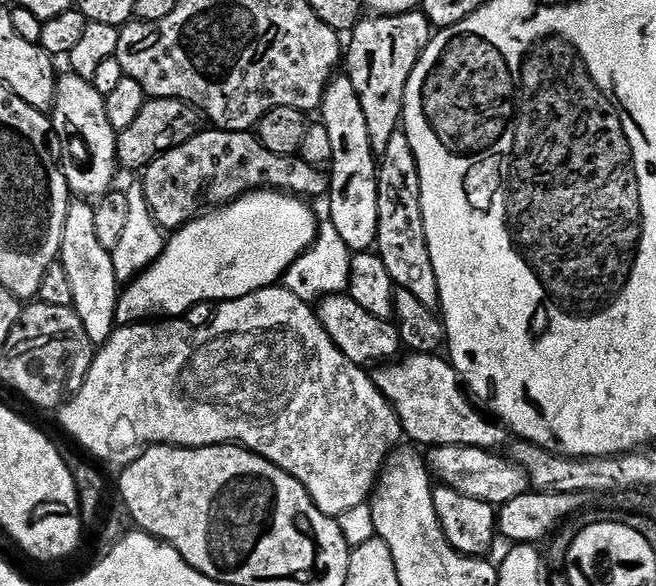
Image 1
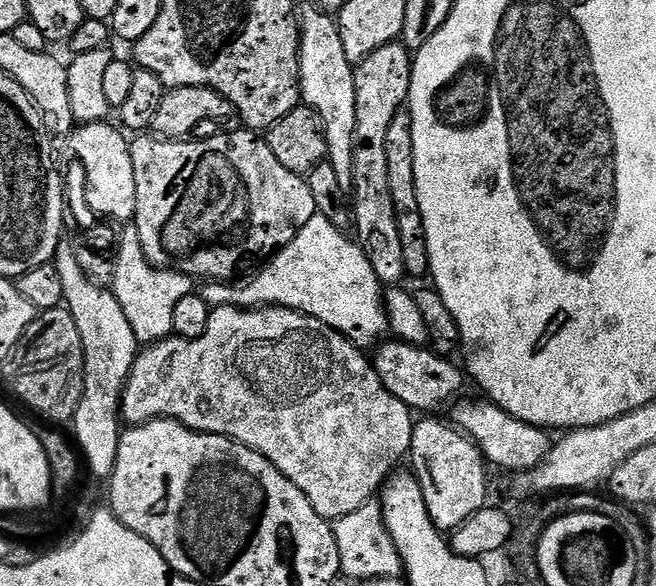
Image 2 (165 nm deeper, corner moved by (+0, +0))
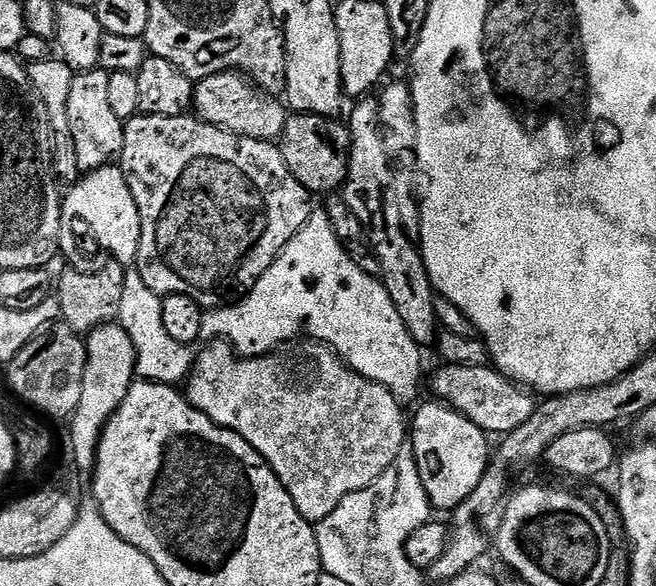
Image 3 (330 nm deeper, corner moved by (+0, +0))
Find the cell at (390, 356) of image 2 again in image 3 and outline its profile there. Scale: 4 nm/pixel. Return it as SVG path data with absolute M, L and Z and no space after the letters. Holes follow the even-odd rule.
M444 364L432 376L432 392L437 401L458 410L485 434L507 434L518 430L534 414L538 400L531 391L511 381L492 366Z

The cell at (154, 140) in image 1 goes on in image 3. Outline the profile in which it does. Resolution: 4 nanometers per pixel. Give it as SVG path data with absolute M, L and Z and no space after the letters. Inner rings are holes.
M219 72L199 80L192 90L192 108L196 119L210 126L269 142L279 141L290 115L289 109L277 97L260 91L247 76L238 72Z

